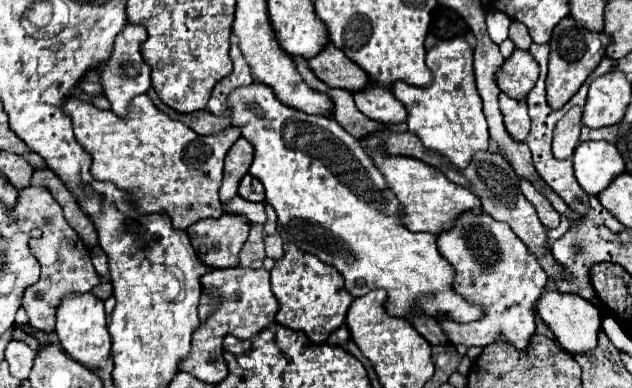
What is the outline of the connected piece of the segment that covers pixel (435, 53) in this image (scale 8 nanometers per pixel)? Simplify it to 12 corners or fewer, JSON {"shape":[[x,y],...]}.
{"shape":[[465,38],[427,52],[429,88],[393,94],[409,132],[463,168],[489,150]]}

